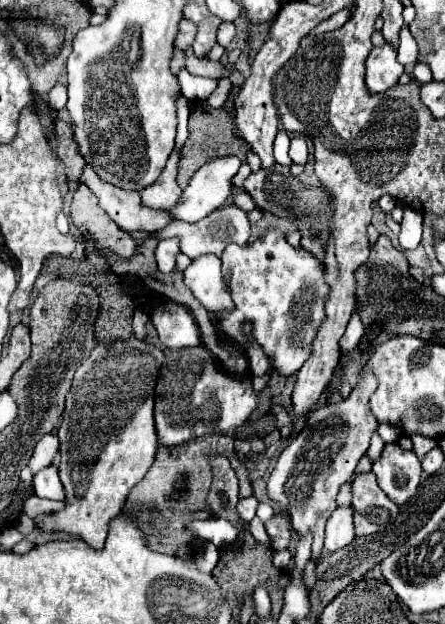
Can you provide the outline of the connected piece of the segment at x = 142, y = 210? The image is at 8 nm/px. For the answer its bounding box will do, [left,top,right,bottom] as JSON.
[82,165,174,235]

